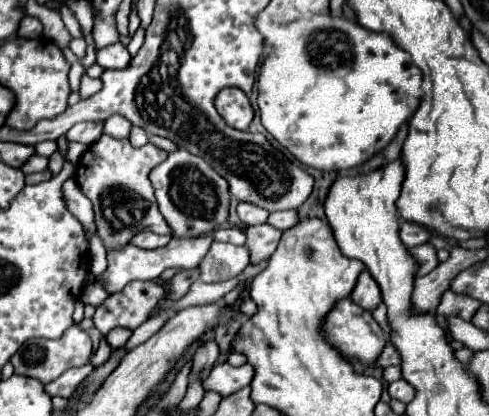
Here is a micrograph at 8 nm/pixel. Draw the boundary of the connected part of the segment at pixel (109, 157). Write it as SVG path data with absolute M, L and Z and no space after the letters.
M101 135L79 159L77 181L83 193L91 199L95 209L97 233L101 235L107 251L127 245L139 231L153 231L159 235L171 235L159 207L155 203L153 187L149 181L149 171L167 159L167 151L153 147L151 143L143 147L133 147L129 139L115 139L111 135Z

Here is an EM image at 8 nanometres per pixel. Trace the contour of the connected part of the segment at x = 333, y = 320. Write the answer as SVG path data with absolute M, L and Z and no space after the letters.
M351 299L337 301L337 305L333 307L333 311L327 315L327 323L325 323L323 331L327 335L325 339L333 347L337 347L345 357L357 359L365 367L373 367L375 365L379 353L383 351L383 347L387 343L387 335L379 327L379 323L373 319L373 315L369 311L363 311L363 307L359 307Z

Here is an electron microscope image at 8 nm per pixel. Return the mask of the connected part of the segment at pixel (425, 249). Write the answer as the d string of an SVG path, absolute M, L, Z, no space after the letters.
M425 243L425 245L417 245L411 249L413 257L419 261L419 271L417 271L417 277L421 275L427 275L435 265L439 265L439 259L437 259L437 251L433 245Z

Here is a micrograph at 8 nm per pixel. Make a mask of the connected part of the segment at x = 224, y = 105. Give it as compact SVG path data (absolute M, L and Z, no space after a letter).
M225 87L215 97L215 107L219 115L229 123L229 127L245 131L253 121L253 107L247 95L237 87Z

